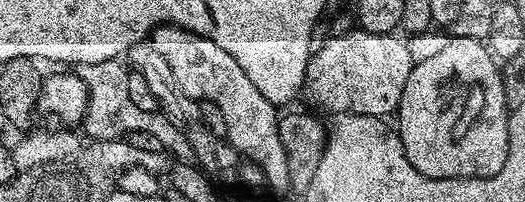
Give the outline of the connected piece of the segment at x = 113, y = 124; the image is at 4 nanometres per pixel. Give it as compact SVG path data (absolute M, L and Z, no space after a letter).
M121 58L112 61L88 63L81 68L80 74L84 85L88 89L88 109L84 120L84 128L91 136L91 140L116 139L132 133L148 133L158 138L165 152L169 153L179 163L195 162L194 148L190 145L187 132L182 132L168 116L162 115L161 110L144 113L137 105L132 105L132 97L128 97L126 77L127 68L122 68Z

